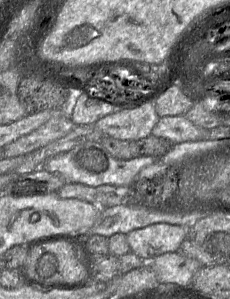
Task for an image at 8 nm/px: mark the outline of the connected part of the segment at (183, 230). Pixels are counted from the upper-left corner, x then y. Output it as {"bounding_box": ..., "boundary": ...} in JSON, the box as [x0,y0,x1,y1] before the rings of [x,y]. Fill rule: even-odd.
{"bounding_box":[127,223,190,260],"boundary":[[[155,223],[138,228],[127,234],[127,242],[133,253],[144,260],[154,260],[157,256],[177,252],[182,242],[189,237],[190,227],[167,223]]]}

